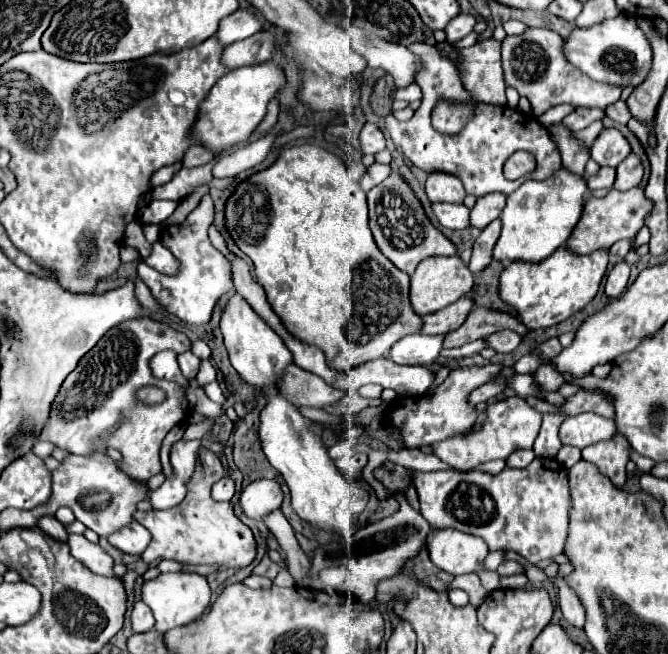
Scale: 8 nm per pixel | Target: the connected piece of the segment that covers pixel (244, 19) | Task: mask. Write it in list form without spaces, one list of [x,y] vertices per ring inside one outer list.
[[[237,10],[219,24],[219,30],[215,36],[219,38],[221,44],[229,46],[237,40],[245,40],[257,34],[259,30],[261,30],[261,22],[251,10]]]

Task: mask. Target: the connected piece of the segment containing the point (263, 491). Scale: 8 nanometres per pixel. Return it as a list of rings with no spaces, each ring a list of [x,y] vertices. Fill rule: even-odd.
[[[255,480],[241,492],[241,508],[249,520],[263,522],[267,514],[281,508],[283,492],[275,480]]]

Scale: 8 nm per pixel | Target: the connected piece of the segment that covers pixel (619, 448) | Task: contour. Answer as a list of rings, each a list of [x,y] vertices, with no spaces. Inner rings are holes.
[[[617,434],[615,440],[607,440],[607,442],[599,442],[599,444],[591,444],[587,448],[583,448],[581,454],[585,460],[595,464],[601,474],[611,478],[611,482],[617,488],[623,488],[623,484],[627,480],[625,466],[631,456],[631,446],[629,446],[627,438],[621,438]]]

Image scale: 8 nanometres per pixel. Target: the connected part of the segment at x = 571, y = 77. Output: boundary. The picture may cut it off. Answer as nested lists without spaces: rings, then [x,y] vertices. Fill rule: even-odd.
[[[525,28],[521,36],[507,36],[501,48],[505,82],[513,86],[521,96],[529,98],[535,116],[543,114],[545,110],[557,104],[573,104],[573,106],[601,108],[601,110],[615,104],[621,98],[623,88],[603,82],[593,82],[587,74],[579,72],[575,66],[563,60],[561,44],[563,38],[549,28]]]

